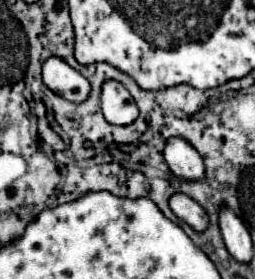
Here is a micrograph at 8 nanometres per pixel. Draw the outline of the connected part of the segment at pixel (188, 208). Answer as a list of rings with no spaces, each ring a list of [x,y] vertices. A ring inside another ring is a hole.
[[[172,194],[170,208],[180,220],[184,220],[196,230],[204,230],[208,226],[208,214],[202,210],[202,206],[198,206],[198,202],[186,198],[186,194]]]

